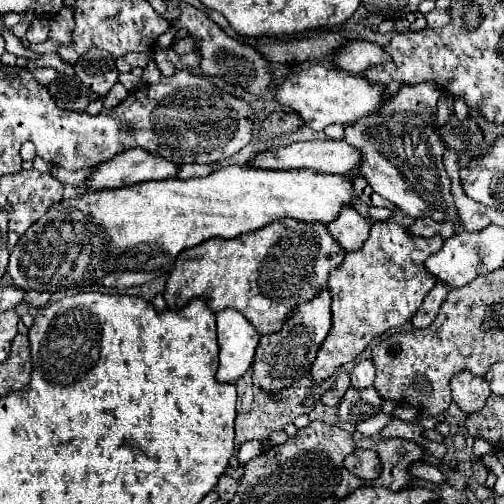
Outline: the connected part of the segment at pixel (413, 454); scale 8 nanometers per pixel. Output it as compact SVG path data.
M403 438L377 440L373 450L379 452L383 466L383 472L379 476L379 486L385 486L389 490L401 490L409 486L413 476L407 472L407 468L411 462L423 458L423 450L415 442Z

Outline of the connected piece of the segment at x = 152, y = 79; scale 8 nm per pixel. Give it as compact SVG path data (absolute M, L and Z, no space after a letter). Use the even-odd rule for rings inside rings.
M149 62L149 64L143 68L141 80L143 80L145 84L157 84L157 82L161 80L161 72L159 72L159 68L157 68L155 62Z

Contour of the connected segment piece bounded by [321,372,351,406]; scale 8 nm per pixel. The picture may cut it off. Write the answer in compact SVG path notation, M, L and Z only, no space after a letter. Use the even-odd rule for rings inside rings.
M341 372L341 374L337 376L335 384L333 384L329 390L325 390L325 394L321 396L321 402L327 404L327 406L337 406L339 400L341 400L341 396L347 392L349 386L351 386L351 384L349 384L349 372Z

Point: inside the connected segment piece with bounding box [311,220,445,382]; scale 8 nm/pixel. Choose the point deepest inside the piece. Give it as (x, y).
(381, 285)

